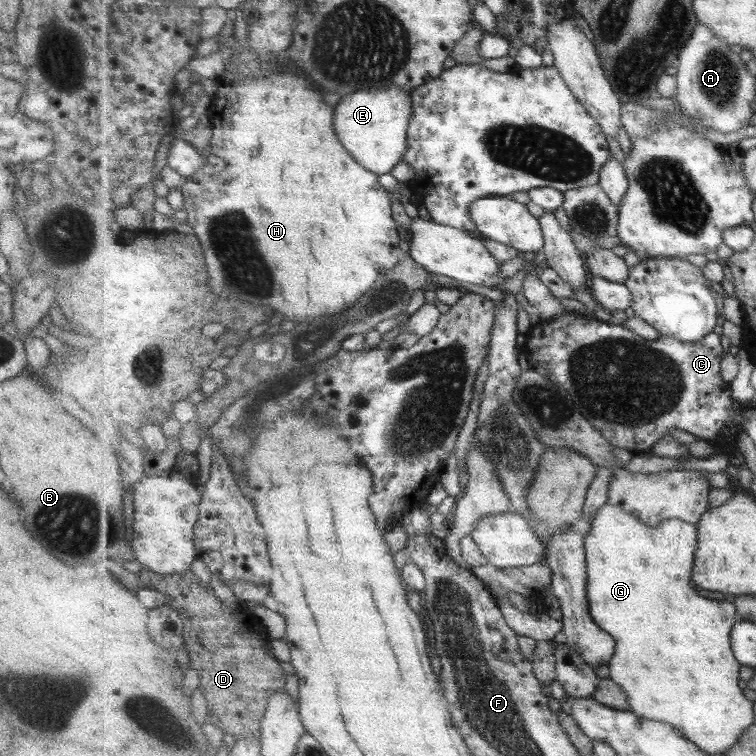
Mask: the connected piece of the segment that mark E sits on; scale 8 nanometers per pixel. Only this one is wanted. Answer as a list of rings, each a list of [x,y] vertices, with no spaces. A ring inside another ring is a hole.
[[[389,88],[379,90],[379,94],[373,96],[373,92],[357,92],[357,94],[347,94],[341,98],[337,110],[334,112],[334,127],[339,140],[346,146],[346,149],[353,155],[353,158],[367,167],[367,170],[375,174],[389,174],[407,152],[408,147],[408,126],[413,114],[411,93],[399,88]]]

